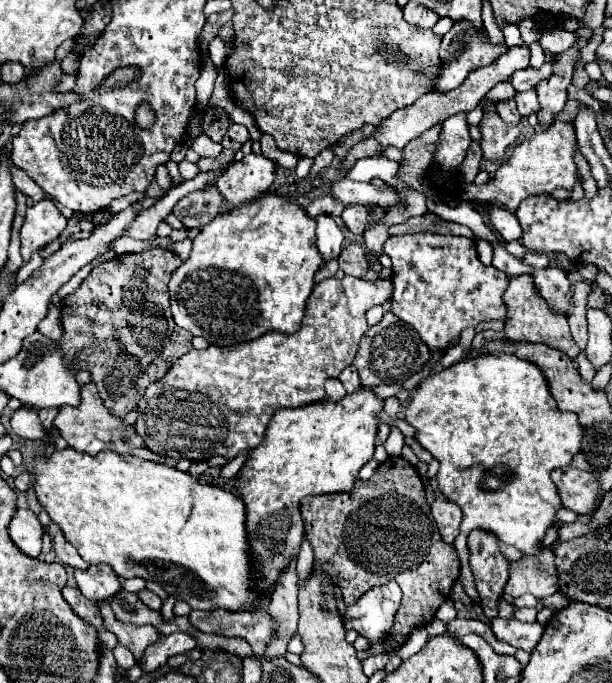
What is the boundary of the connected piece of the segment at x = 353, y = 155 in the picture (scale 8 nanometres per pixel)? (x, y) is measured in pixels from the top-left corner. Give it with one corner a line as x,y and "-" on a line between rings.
520,46
520,48
510,48
508,52
504,52
498,60
494,60
490,66
484,66
484,68
476,68
474,72
468,74
468,78
456,88
456,90
450,90
446,94
440,94
440,92
430,92
430,94
424,94
420,100
416,100
414,104
406,106
406,108
398,108
398,112
392,112
386,120
382,120
380,126
376,126
376,130
362,142
354,144
346,158
342,160
342,164
338,166
338,170
342,172
348,172
350,168
354,168
356,160
358,158
378,158
382,156
382,152
388,148
388,146
396,146
396,148
404,148
410,140
418,138
422,132
426,132
428,128
432,128
434,124
438,122
444,122
446,118
458,114
458,112
470,112
478,106
478,102
486,96
486,92
496,86
498,82
504,82
506,78
510,78
516,70
522,70
522,68
528,68
528,46

